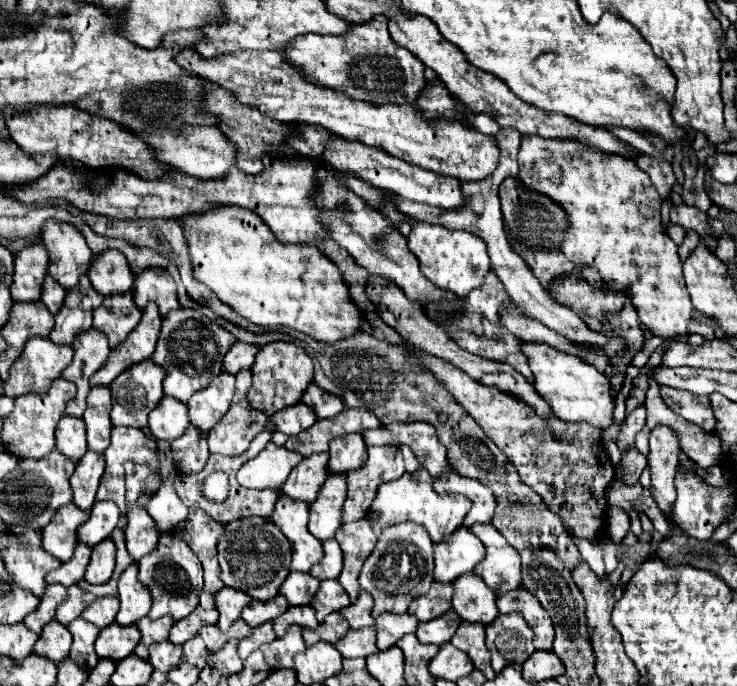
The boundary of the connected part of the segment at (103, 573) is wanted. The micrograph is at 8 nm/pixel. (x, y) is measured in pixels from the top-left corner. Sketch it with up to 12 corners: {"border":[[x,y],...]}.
{"border":[[111,538],[97,544],[85,580],[105,584],[115,568]]}

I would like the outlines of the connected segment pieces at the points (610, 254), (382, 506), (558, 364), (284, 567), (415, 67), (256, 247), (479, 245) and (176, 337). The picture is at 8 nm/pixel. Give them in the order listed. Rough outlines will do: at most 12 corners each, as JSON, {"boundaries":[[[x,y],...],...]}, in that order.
{"boundaries":[[[521,138],[519,180],[567,214],[561,252],[627,288],[655,336],[691,306],[633,160]],[[425,468],[379,486],[375,534],[399,522],[449,538],[471,508],[465,496],[437,494]],[[521,344],[533,388],[565,422],[613,424],[607,378],[579,356]],[[269,520],[225,526],[221,580],[255,600],[277,596],[291,544]],[[381,14],[347,36],[299,36],[283,56],[321,88],[413,104],[423,62]],[[245,208],[179,216],[195,280],[249,322],[359,330],[337,264]],[[415,222],[421,272],[465,298],[491,270],[485,242]],[[197,310],[163,318],[151,360],[181,402],[221,374],[235,336]]]}

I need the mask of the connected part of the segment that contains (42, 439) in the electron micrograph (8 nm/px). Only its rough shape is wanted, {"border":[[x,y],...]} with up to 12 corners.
{"border":[[55,380],[15,400],[3,446],[39,460],[55,448],[55,426],[75,384]]}

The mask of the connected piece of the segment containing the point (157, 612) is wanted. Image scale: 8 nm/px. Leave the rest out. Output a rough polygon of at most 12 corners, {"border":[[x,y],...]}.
{"border":[[175,532],[139,560],[149,618],[199,606],[203,568]]}

